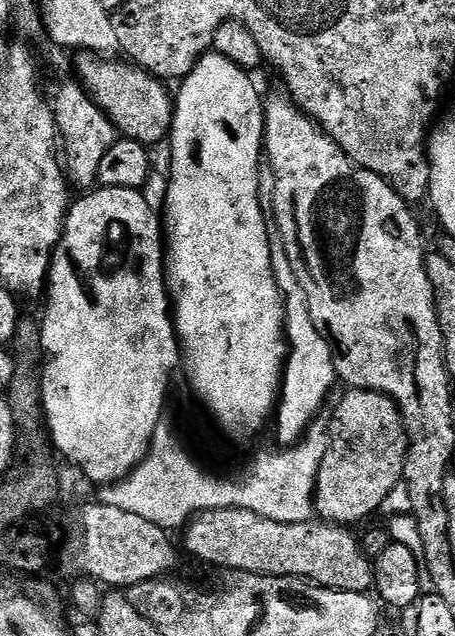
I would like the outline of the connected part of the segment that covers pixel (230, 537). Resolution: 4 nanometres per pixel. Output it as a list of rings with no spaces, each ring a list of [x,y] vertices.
[[[234,507],[225,511],[206,511],[204,515],[197,515],[190,523],[187,524],[182,532],[183,543],[187,546],[187,551],[191,555],[196,555],[203,563],[209,563],[213,567],[224,567],[227,571],[243,571],[244,576],[248,575],[294,575],[297,579],[306,579],[313,583],[318,583],[320,587],[335,587],[339,591],[359,591],[367,593],[374,588],[375,585],[375,569],[372,560],[369,558],[366,551],[363,550],[363,544],[358,538],[355,539],[350,535],[346,526],[337,523],[328,523],[326,521],[308,521],[305,523],[282,523],[281,521],[269,521],[253,513],[252,511],[242,511]]]

